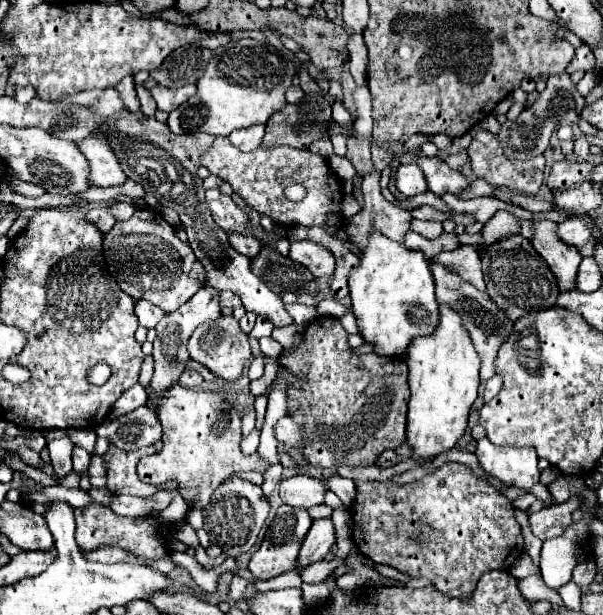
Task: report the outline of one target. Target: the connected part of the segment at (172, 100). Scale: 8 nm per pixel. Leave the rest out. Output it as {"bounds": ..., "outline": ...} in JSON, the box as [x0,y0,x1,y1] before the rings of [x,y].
{"bounds":[151,84,195,114],"outline":[[[157,84],[155,88],[151,88],[151,96],[157,102],[157,110],[163,110],[167,114],[173,112],[185,100],[189,100],[193,94],[195,94],[195,84],[187,84],[183,88],[165,88]]]}

